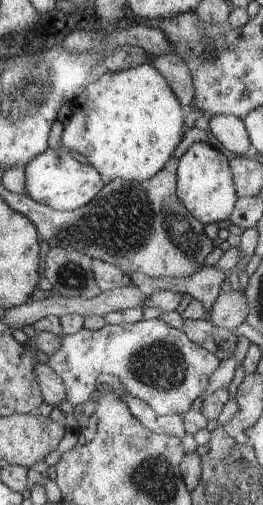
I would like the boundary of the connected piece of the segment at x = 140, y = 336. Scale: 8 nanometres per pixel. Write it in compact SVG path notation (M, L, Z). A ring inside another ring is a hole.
M157 318L132 324L108 325L98 330L82 328L78 333L62 335L62 349L48 359L52 371L61 377L74 406L82 405L96 395L103 376L117 377L120 385L136 399L141 399L161 416L183 415L208 387L210 375L221 359L206 351L181 329Z

